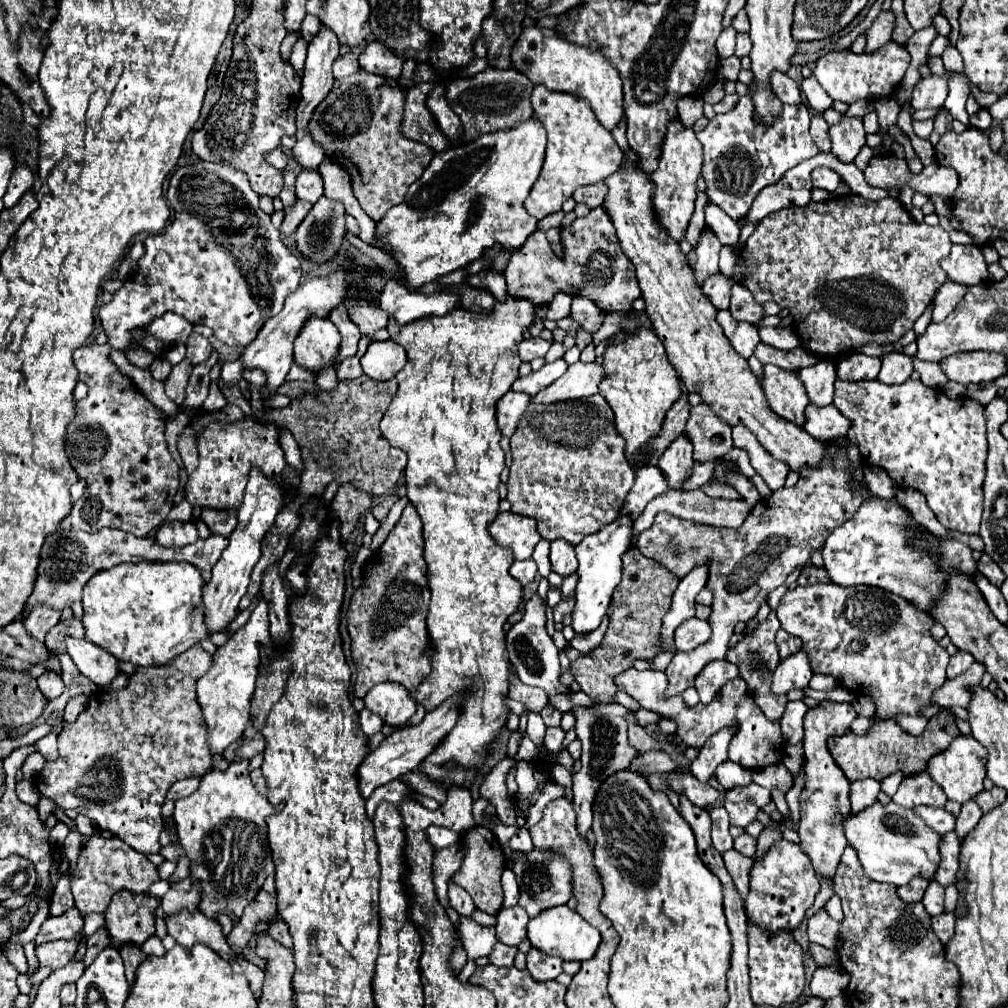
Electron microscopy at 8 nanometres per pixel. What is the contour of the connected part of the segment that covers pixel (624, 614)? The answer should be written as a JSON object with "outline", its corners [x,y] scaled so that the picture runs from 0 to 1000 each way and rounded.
{"outline":[[[625,543],[625,547],[621,547],[621,551],[617,553],[617,566],[619,570],[615,578],[615,592],[607,594],[605,620],[597,640],[583,648],[583,652],[567,656],[565,662],[577,686],[597,697],[607,697],[609,688],[613,686],[613,682],[609,680],[609,672],[613,668],[625,664],[631,654],[649,654],[655,648],[653,636],[657,612],[665,604],[667,590],[673,582],[673,574],[665,566],[661,566],[661,563],[649,559],[643,553],[637,553],[631,543]]]}

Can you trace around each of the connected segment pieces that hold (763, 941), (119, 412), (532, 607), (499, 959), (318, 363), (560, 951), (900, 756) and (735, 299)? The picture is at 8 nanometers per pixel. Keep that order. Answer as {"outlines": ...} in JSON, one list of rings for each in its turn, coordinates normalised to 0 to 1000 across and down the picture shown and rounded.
{"outlines":[[[[742,918],[742,939],[744,939],[744,987],[750,997],[776,999],[790,993],[796,985],[800,969],[796,959],[796,941],[782,924],[774,924],[768,930],[762,930],[750,918]]],[[[89,340],[89,342],[77,344],[77,346],[73,348],[73,354],[71,354],[71,356],[73,356],[73,364],[77,366],[77,376],[87,382],[87,392],[85,392],[81,398],[75,398],[75,412],[73,412],[73,416],[69,418],[69,424],[65,426],[65,451],[67,451],[67,457],[69,457],[71,465],[73,465],[79,473],[85,475],[85,487],[83,487],[81,495],[77,495],[77,497],[73,499],[71,509],[60,519],[60,523],[62,523],[62,527],[97,527],[97,525],[101,525],[101,523],[111,523],[111,525],[119,525],[119,527],[131,529],[131,531],[135,531],[135,533],[145,533],[153,523],[157,523],[157,521],[165,515],[165,511],[169,509],[169,505],[171,505],[171,501],[173,501],[171,493],[175,491],[175,487],[177,487],[177,483],[179,483],[179,477],[177,477],[177,465],[179,465],[179,463],[177,463],[177,459],[171,455],[171,451],[169,451],[169,447],[167,447],[167,443],[165,443],[165,436],[163,436],[163,422],[165,422],[165,420],[163,420],[161,414],[159,414],[159,406],[153,404],[145,394],[139,392],[139,388],[133,384],[133,380],[131,380],[125,372],[121,372],[121,370],[117,368],[117,364],[107,356],[107,350],[109,350],[109,342],[93,342],[93,340]]],[[[530,588],[530,592],[522,598],[522,608],[520,614],[512,620],[508,620],[508,624],[502,630],[502,642],[504,642],[504,650],[506,650],[506,658],[510,660],[516,676],[520,680],[530,680],[540,684],[544,689],[552,689],[552,688],[562,688],[565,689],[565,682],[558,680],[556,676],[556,654],[554,654],[554,644],[548,638],[548,632],[542,626],[542,600],[540,596]]],[[[492,936],[484,947],[486,955],[492,957],[492,959],[508,959],[510,955],[510,947],[512,947],[512,939],[506,939],[506,938],[500,938],[500,936]]],[[[306,316],[292,338],[292,360],[315,372],[321,364],[331,362],[335,340],[337,330],[327,316]]],[[[563,898],[548,900],[546,904],[538,904],[538,908],[532,908],[522,918],[522,930],[528,936],[530,941],[552,947],[560,953],[581,953],[587,951],[595,938],[595,926],[591,920],[587,920],[579,910],[575,910],[571,904],[563,902]]],[[[931,707],[921,715],[919,725],[913,731],[905,731],[899,725],[895,725],[889,717],[871,717],[863,729],[851,731],[845,729],[843,725],[835,731],[825,731],[821,735],[821,743],[825,747],[825,753],[831,757],[831,761],[835,763],[835,767],[839,769],[841,775],[851,775],[851,773],[871,773],[875,775],[877,771],[895,765],[895,769],[909,769],[911,765],[919,763],[919,757],[923,755],[923,751],[935,747],[935,743],[940,741],[940,737],[950,731],[952,725],[946,717],[946,709],[944,707]]],[[[728,281],[726,283],[726,295],[724,295],[724,311],[730,318],[740,318],[748,324],[758,316],[758,307],[754,301],[748,301],[746,291],[738,285]]]]}

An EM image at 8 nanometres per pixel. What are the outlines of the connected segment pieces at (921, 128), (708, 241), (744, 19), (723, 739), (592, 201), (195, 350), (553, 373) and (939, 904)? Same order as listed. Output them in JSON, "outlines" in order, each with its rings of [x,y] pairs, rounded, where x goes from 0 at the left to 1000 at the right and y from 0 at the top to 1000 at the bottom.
{"outlines":[[[[921,118],[921,120],[905,120],[905,126],[907,126],[907,132],[915,138],[921,138],[921,134],[925,132],[925,124],[927,124],[927,118]]],[[[700,223],[698,231],[694,233],[694,241],[688,247],[690,255],[692,255],[690,265],[688,265],[688,273],[690,273],[692,283],[698,281],[702,273],[712,271],[712,251],[714,251],[714,247],[716,247],[716,243],[712,241],[708,229]]],[[[735,9],[726,20],[726,25],[731,33],[743,33],[744,22],[739,9]]],[[[718,721],[716,725],[708,727],[704,733],[700,733],[692,751],[685,759],[687,769],[692,775],[700,777],[708,769],[710,761],[722,753],[722,737],[726,731],[728,731],[728,721]]],[[[595,180],[595,182],[587,182],[587,184],[579,184],[579,186],[571,188],[569,193],[567,193],[567,197],[571,201],[579,201],[581,205],[589,207],[589,205],[597,203],[597,199],[601,197],[601,191],[603,191],[601,189],[601,182]]],[[[190,330],[188,336],[187,336],[187,350],[185,350],[188,360],[196,362],[196,360],[204,358],[208,354],[208,350],[210,350],[210,344],[208,344],[206,336],[196,332],[196,330]]],[[[554,356],[550,360],[542,360],[538,366],[534,368],[528,368],[526,372],[522,374],[514,374],[510,380],[508,380],[508,386],[510,388],[516,388],[516,390],[524,390],[524,392],[532,392],[534,388],[542,386],[546,380],[550,380],[554,374],[560,372],[562,368],[562,358],[560,356]]],[[[923,874],[915,890],[915,898],[919,900],[919,906],[925,910],[937,906],[937,880],[931,874]]]]}

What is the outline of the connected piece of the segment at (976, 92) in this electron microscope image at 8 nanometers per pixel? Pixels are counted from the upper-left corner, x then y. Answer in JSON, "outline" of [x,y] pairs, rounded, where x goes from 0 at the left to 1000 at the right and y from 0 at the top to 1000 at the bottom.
{"outline":[[[965,84],[962,85],[962,91],[974,107],[982,106],[982,104],[984,104],[991,98],[991,95],[986,92],[983,92],[983,97],[978,97],[978,93]]]}

